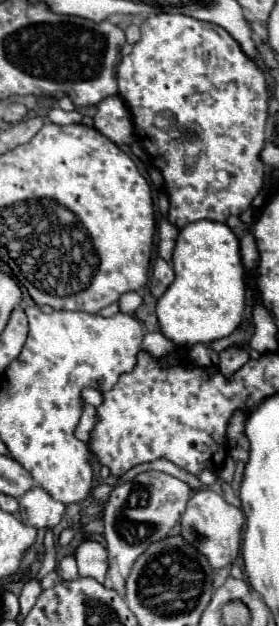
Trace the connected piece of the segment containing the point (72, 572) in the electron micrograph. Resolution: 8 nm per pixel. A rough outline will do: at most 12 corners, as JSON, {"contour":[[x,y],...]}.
{"contour":[[73,556],[63,558],[63,580],[75,580],[77,564]]}

